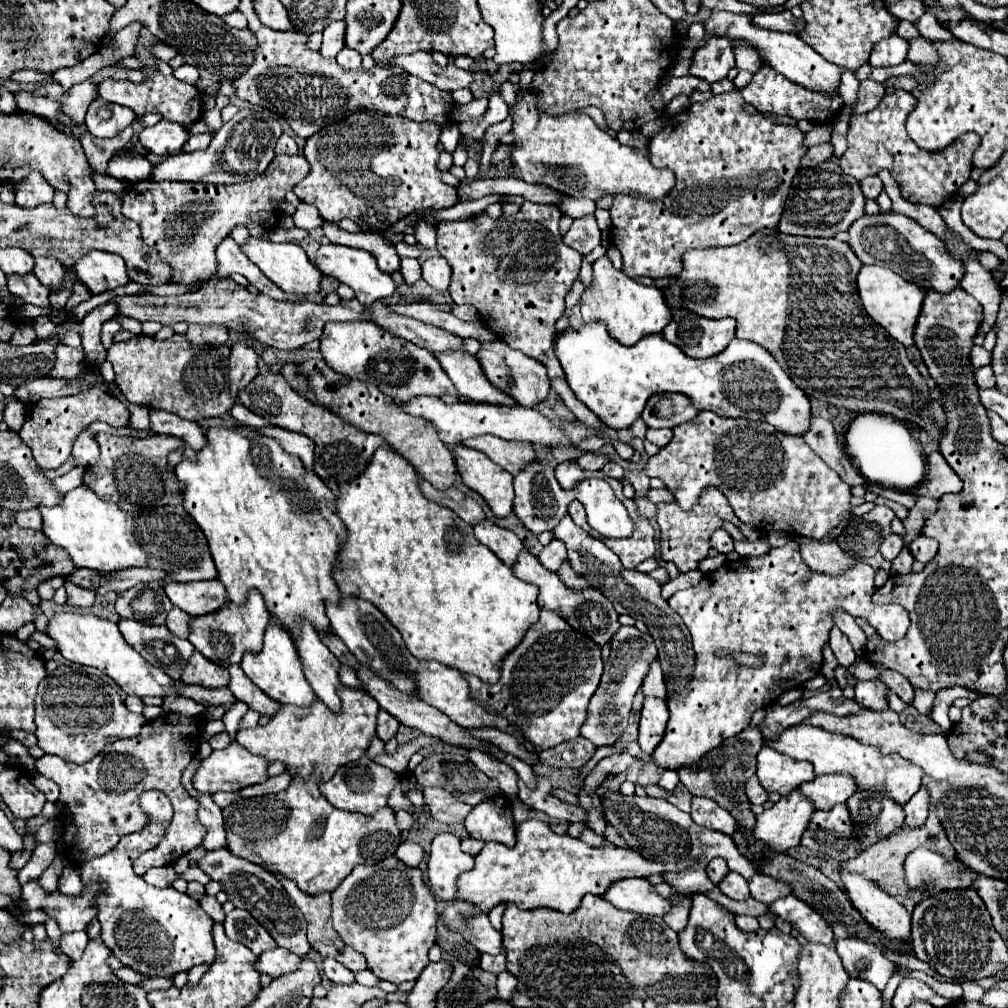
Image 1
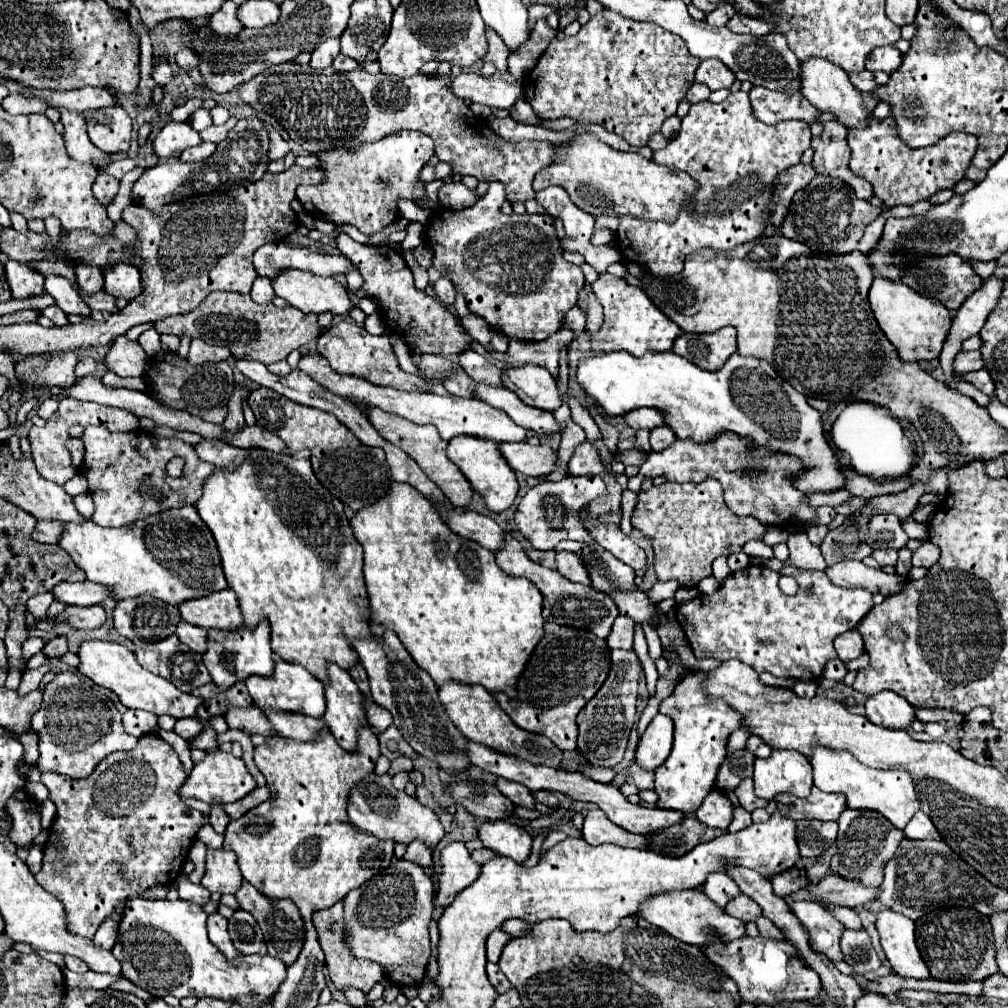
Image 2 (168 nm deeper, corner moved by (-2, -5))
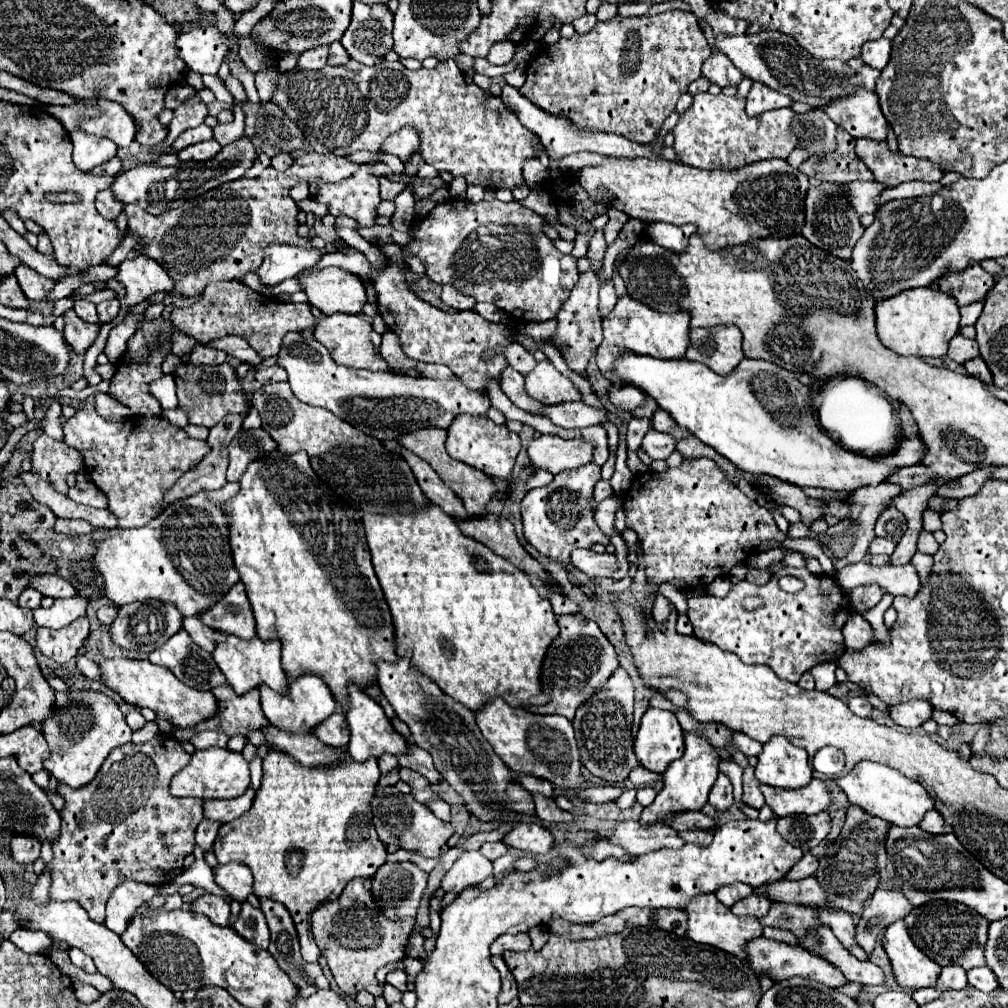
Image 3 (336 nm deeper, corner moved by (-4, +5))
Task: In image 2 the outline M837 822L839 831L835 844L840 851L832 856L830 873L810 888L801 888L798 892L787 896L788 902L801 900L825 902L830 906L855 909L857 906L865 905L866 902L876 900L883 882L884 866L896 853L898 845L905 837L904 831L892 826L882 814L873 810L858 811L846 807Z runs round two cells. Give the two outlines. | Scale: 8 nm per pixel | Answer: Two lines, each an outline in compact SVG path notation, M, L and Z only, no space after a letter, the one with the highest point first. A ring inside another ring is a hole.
M845 808L837 819L838 837L835 844L839 852L832 856L830 873L847 881L857 881L869 888L880 887L884 877L884 866L894 856L898 845L905 837L904 831L892 826L882 814L873 810L851 810Z
M826 874L822 880L811 885L810 888L801 888L798 892L787 896L788 902L809 901L825 902L830 906L844 906L855 909L866 902L876 900L879 887L869 888L857 881L847 881L837 874Z

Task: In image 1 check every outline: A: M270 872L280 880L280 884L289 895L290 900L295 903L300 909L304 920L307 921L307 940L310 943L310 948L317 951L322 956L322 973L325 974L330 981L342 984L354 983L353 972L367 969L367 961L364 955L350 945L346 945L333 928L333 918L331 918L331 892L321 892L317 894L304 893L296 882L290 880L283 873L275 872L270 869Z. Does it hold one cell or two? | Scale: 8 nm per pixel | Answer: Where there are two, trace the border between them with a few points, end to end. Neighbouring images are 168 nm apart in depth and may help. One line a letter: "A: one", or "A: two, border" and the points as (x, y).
A: two, border (322, 956), (332, 956), (353, 971)

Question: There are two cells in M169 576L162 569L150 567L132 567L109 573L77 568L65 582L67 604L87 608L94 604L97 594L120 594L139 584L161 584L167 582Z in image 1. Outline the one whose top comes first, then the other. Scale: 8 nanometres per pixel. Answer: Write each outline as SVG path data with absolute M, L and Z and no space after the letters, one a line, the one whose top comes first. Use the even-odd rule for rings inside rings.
M132 567L109 573L77 568L66 581L71 581L84 589L92 589L97 594L105 595L109 592L120 594L139 584L161 584L167 582L169 576L168 572L162 569L150 567Z
M71 581L65 582L65 591L67 593L67 604L81 608L87 608L94 604L97 596L97 593L93 592L92 589L84 589L84 587L79 587L79 585L71 583Z

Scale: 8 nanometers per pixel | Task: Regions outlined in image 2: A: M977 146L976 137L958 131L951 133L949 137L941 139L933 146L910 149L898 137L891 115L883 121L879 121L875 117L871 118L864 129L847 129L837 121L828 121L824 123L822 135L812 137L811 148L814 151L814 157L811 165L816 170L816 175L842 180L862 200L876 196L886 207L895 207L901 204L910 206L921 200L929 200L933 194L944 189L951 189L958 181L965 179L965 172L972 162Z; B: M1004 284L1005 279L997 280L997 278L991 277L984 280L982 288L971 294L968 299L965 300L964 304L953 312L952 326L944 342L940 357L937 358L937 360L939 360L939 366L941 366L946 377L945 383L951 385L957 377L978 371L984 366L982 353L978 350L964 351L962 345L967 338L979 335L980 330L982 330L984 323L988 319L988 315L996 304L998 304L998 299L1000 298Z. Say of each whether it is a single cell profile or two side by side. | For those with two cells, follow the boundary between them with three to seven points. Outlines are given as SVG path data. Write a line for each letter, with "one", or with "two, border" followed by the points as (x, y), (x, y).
A: two, border (848, 129), (848, 166), (871, 185), (873, 195)
B: two, border (962, 348), (951, 362), (950, 368), (956, 377)

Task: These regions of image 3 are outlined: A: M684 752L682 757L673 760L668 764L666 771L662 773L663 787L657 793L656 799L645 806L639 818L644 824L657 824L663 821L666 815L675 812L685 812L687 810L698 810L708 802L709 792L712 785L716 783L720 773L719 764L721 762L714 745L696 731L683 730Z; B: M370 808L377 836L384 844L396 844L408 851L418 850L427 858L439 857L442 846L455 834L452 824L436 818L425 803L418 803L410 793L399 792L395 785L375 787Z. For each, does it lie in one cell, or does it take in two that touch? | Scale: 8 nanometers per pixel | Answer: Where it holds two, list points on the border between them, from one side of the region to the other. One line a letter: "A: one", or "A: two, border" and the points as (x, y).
A: one
B: one

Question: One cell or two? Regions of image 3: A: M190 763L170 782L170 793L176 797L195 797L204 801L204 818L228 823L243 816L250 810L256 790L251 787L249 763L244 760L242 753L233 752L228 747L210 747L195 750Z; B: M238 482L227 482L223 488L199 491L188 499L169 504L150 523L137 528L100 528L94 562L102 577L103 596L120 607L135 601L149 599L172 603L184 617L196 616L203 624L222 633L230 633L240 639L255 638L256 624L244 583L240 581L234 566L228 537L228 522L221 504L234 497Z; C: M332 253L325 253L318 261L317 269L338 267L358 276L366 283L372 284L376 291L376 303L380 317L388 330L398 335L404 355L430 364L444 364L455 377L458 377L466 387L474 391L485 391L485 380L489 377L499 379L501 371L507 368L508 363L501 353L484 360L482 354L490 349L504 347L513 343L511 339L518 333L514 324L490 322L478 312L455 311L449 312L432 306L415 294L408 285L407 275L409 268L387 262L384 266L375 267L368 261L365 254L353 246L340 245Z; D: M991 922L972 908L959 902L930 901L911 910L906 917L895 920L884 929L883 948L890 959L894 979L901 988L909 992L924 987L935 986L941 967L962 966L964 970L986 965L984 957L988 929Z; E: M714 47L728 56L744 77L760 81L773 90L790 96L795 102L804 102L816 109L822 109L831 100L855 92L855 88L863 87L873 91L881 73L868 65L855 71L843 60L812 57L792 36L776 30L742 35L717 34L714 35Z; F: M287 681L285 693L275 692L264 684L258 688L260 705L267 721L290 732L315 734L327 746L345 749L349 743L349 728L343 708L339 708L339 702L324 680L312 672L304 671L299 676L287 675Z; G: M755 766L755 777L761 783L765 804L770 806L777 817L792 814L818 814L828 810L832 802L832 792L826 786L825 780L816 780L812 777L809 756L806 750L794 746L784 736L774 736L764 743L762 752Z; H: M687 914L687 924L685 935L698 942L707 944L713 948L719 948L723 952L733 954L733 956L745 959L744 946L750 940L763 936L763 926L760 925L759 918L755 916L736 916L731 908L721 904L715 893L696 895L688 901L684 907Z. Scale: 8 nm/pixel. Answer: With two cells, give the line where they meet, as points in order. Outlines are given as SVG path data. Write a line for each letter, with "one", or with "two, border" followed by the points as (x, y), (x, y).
A: two, border (250, 787), (235, 797), (210, 798), (204, 801)
B: two, border (239, 581), (218, 599), (197, 617)
C: one
D: two, border (904, 917), (903, 919), (911, 939), (940, 967)
E: one
F: two, border (338, 707), (328, 717), (318, 723), (311, 730), (311, 733)
G: two, border (813, 778), (801, 787), (796, 788), (780, 788), (767, 784), (761, 785)
H: one

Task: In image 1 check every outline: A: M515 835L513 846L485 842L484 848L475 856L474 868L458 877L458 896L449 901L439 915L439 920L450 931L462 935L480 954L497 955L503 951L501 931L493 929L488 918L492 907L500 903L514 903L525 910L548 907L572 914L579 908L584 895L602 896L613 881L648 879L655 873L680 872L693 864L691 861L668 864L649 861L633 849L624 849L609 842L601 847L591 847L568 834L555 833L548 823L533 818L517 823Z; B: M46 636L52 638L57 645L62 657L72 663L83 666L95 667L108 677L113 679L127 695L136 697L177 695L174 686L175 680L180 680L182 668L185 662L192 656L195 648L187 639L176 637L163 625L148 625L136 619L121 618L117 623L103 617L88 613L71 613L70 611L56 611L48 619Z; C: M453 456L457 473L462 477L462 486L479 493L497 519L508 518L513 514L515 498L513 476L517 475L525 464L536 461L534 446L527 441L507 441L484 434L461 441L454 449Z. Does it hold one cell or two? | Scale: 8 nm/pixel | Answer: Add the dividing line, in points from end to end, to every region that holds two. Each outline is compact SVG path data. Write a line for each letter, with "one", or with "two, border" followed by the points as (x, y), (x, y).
A: two, border (455, 900), (465, 900), (475, 904), (487, 914)
B: two, border (117, 623), (118, 630), (123, 638), (146, 660), (161, 668), (174, 680)
C: two, border (461, 444), (484, 453), (512, 476)

